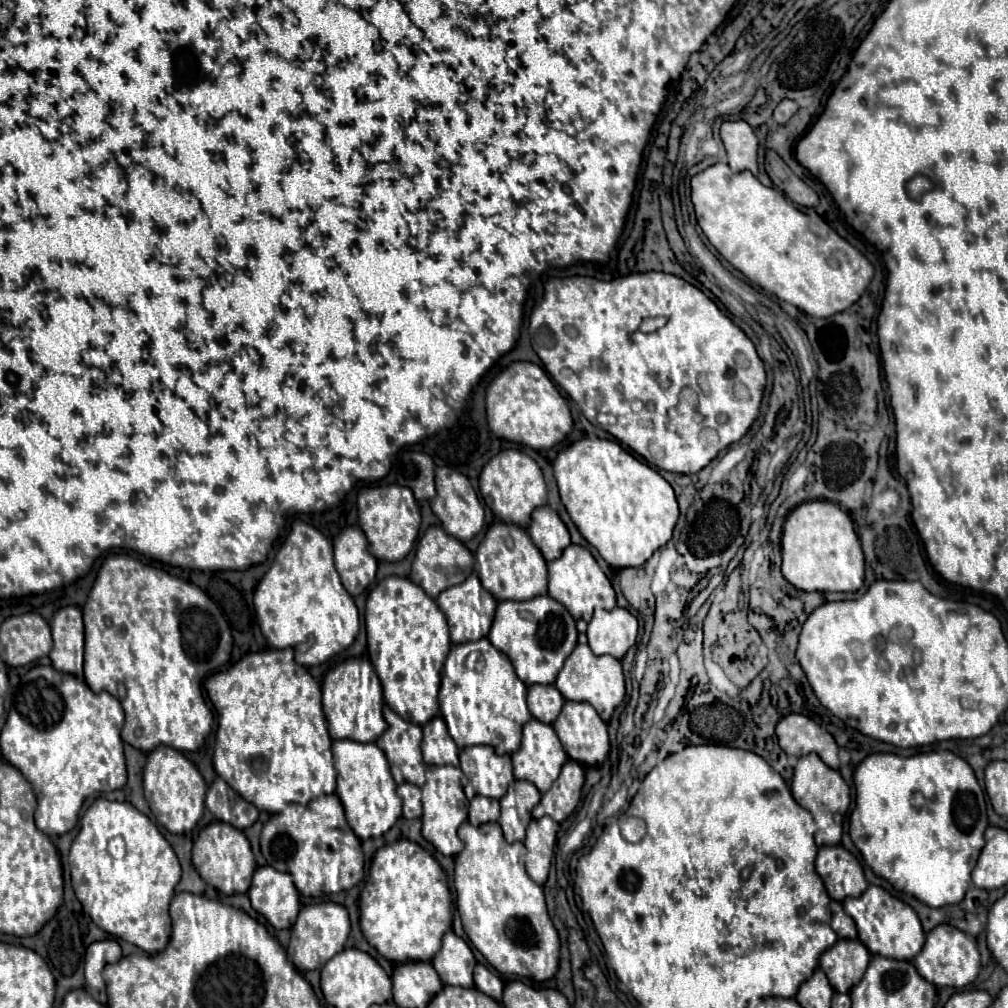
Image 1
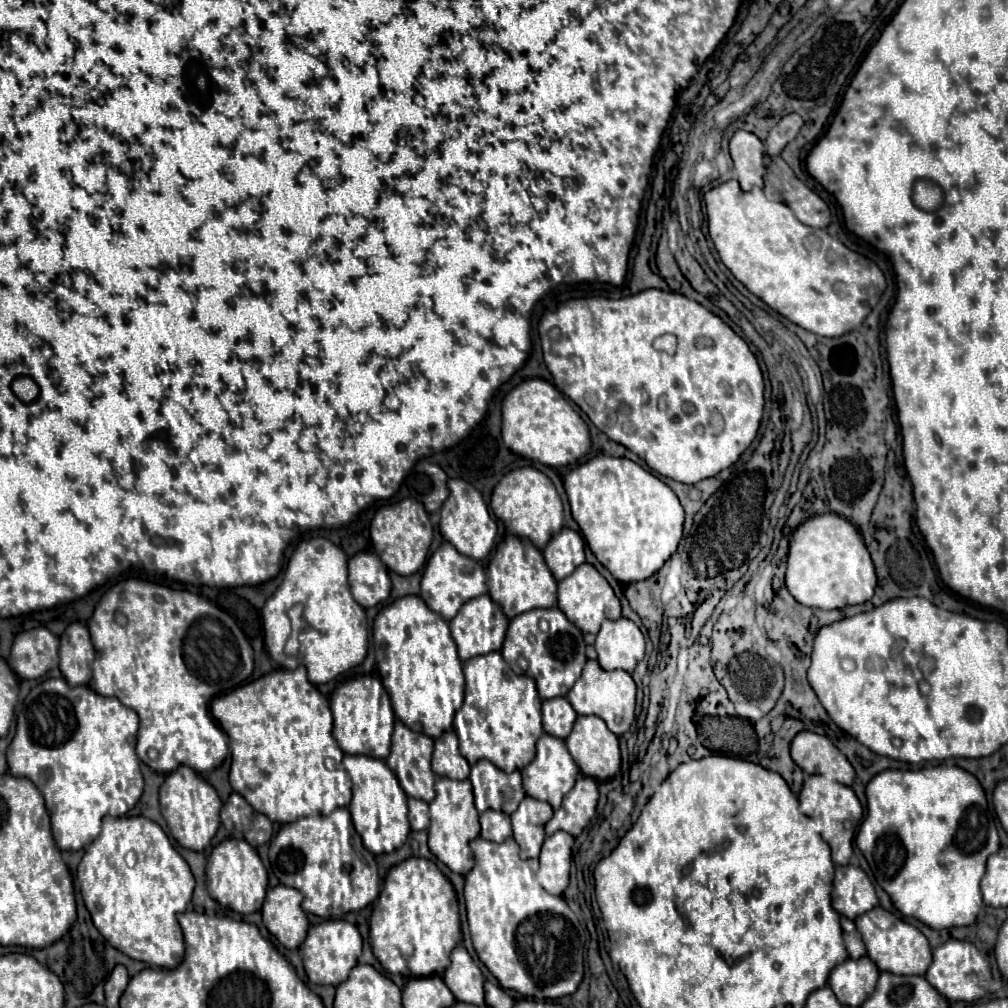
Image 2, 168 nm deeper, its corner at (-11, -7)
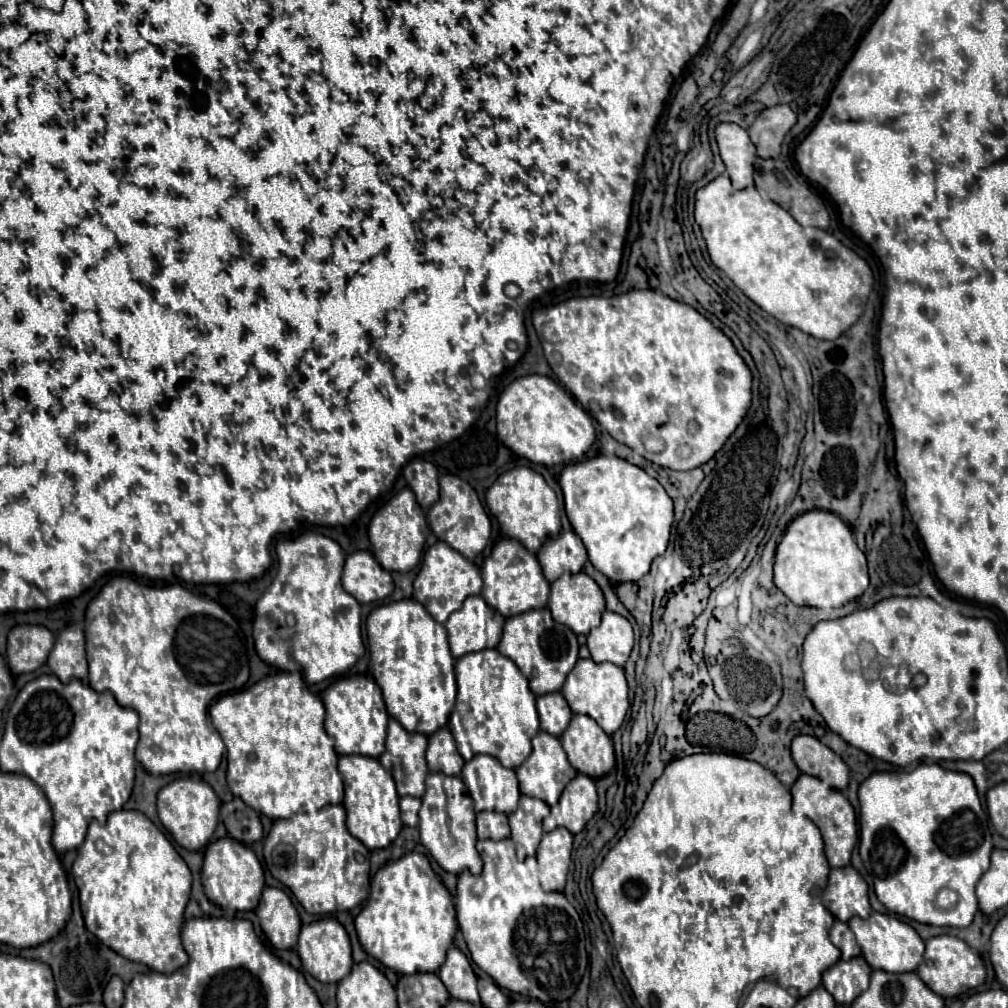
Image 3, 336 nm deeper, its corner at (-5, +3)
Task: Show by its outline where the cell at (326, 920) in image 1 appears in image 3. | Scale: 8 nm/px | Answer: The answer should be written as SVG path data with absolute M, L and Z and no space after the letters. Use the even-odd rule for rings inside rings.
M316 920L308 926L302 926L300 938L298 938L298 954L302 960L302 966L308 974L312 974L316 980L326 982L326 984L338 984L346 974L352 970L352 948L346 930L334 920Z

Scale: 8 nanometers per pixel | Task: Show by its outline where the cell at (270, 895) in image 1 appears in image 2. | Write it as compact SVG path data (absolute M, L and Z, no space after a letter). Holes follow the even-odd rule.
M278 884L266 892L262 920L284 948L298 948L310 926L308 916L302 910L300 892L284 884Z

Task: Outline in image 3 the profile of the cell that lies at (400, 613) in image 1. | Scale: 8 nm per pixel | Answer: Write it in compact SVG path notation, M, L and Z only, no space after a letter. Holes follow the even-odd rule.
M400 600L388 602L372 610L366 620L366 636L368 636L368 650L370 650L370 668L372 678L380 686L388 714L396 718L404 730L420 732L420 734L434 734L434 730L448 724L450 712L456 700L456 678L454 678L454 656L448 646L446 628L438 624L426 608L416 600Z

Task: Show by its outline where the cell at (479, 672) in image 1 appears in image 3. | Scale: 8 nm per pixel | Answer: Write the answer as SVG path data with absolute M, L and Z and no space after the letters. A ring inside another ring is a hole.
M482 650L474 654L466 654L456 660L456 686L458 686L458 696L456 696L456 706L454 712L450 714L448 728L454 734L458 752L462 754L464 760L470 760L474 754L488 754L500 760L502 766L514 770L518 768L528 756L530 756L530 738L538 734L540 722L536 714L536 696L530 692L526 676L510 662L510 658L502 656L498 650Z

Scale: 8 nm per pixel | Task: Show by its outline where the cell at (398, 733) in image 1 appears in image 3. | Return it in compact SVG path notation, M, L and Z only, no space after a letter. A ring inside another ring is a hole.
M394 718L388 722L388 738L386 738L386 752L380 756L380 764L390 770L394 782L396 782L396 792L400 796L414 796L420 798L424 794L424 780L428 776L428 766L426 766L426 746L428 738L418 732L408 732L404 730Z

